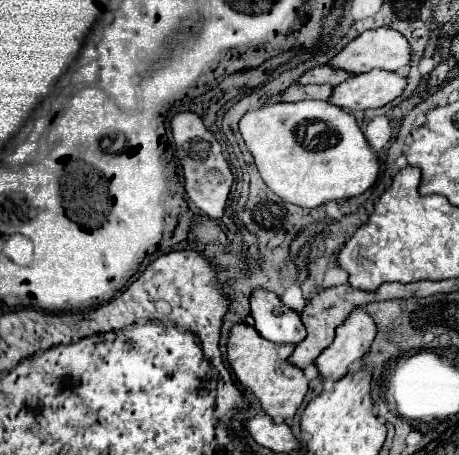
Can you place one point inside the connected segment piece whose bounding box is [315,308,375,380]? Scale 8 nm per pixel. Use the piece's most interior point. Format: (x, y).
(354, 339)

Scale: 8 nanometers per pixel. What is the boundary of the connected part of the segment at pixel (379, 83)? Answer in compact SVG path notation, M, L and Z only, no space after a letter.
M371 70L367 74L351 76L351 80L335 86L329 102L345 110L379 108L401 96L403 88L405 76L385 70Z

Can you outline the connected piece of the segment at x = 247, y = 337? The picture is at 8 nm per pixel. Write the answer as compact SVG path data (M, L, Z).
M245 322L233 324L227 338L227 360L239 384L259 400L265 414L281 416L283 420L293 418L307 394L307 378L303 376L303 370L287 362L287 356L293 350L295 344L271 344L269 340L263 340L255 328Z

